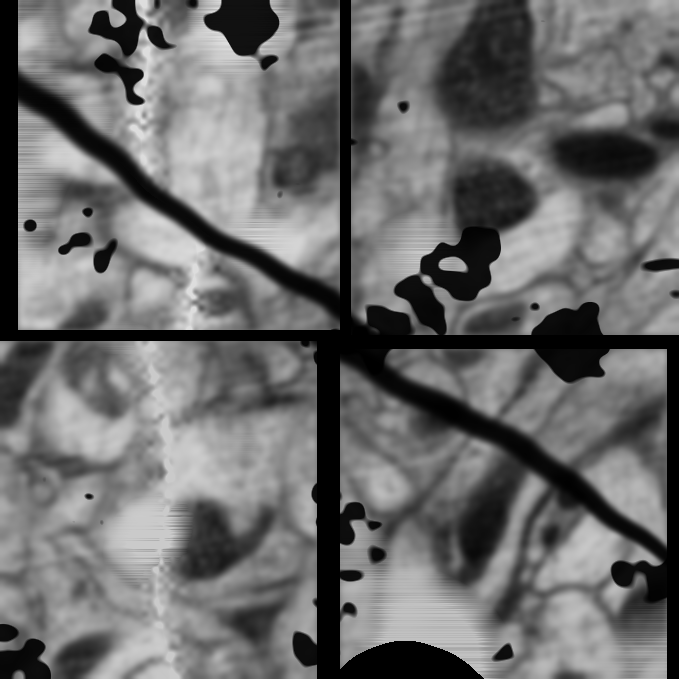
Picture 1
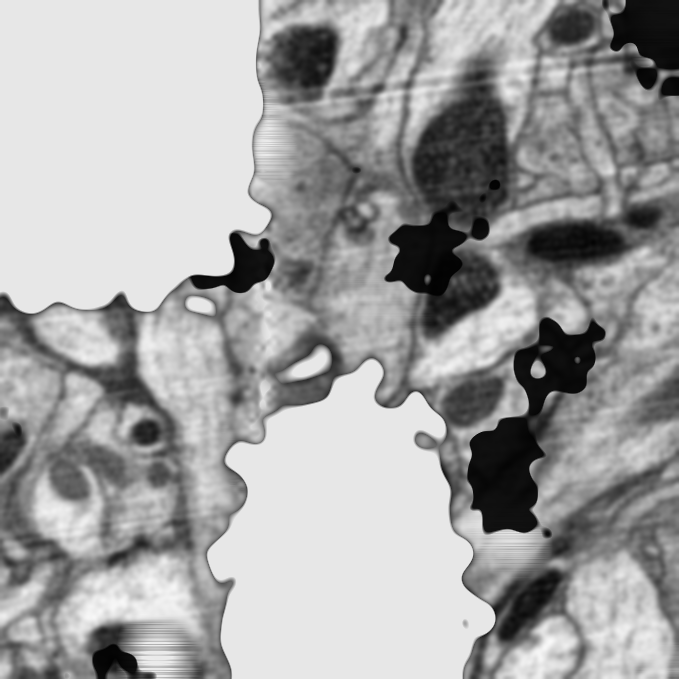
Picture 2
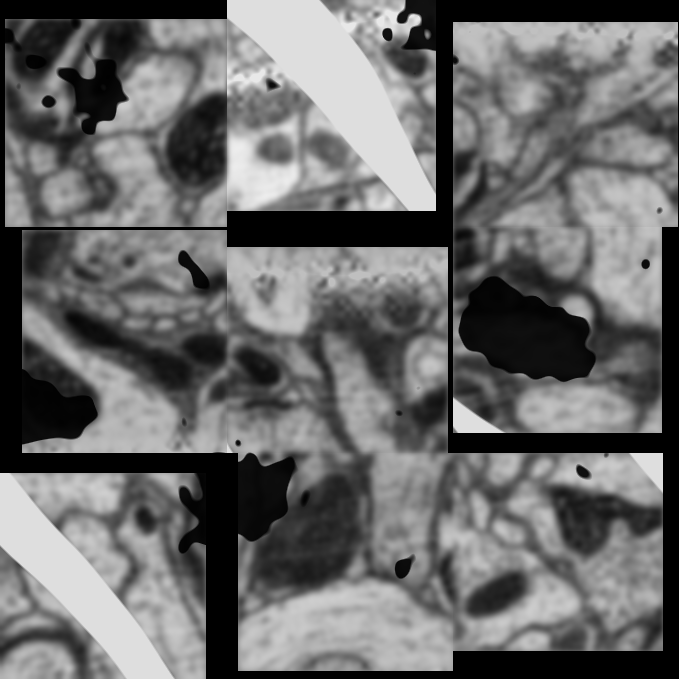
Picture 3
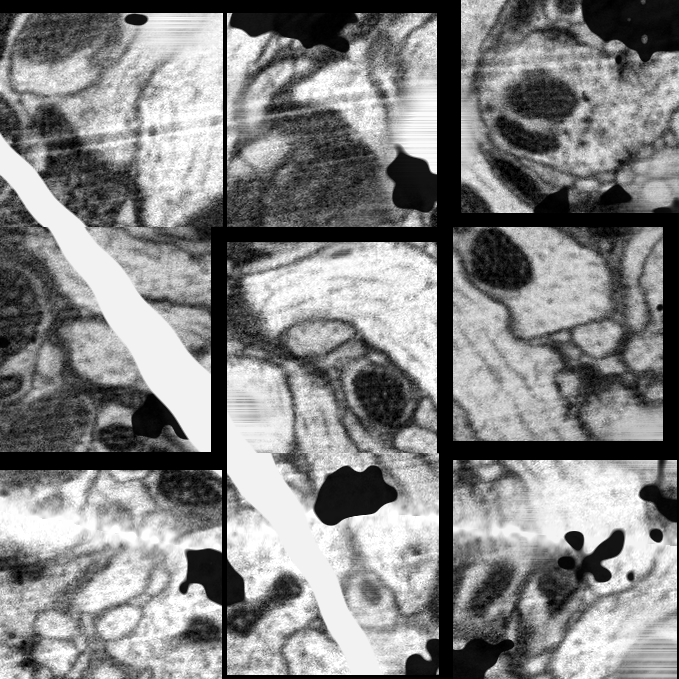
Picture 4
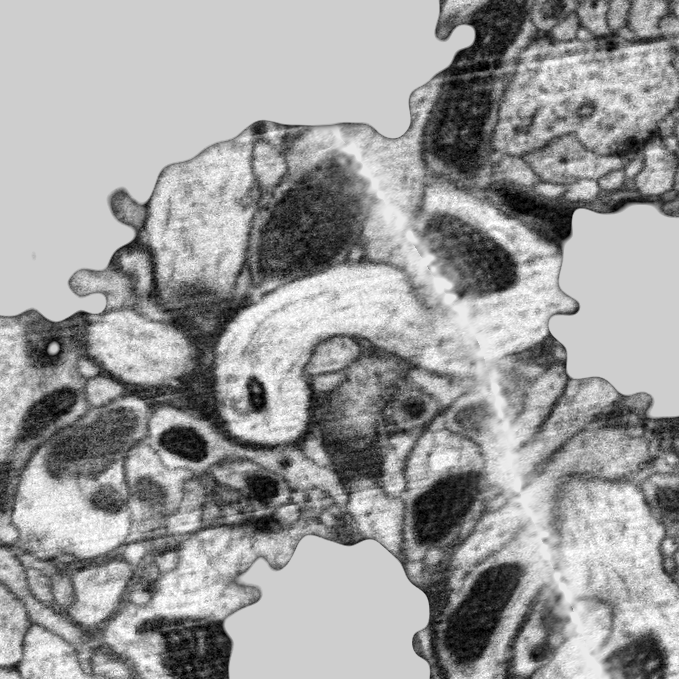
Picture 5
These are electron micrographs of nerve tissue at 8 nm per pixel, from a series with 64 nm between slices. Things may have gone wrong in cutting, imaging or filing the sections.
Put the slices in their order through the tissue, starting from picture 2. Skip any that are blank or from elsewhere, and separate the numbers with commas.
2, 1, 5, 3, 4

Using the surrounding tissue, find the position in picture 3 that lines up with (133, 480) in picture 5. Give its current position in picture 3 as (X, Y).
(305, 133)

